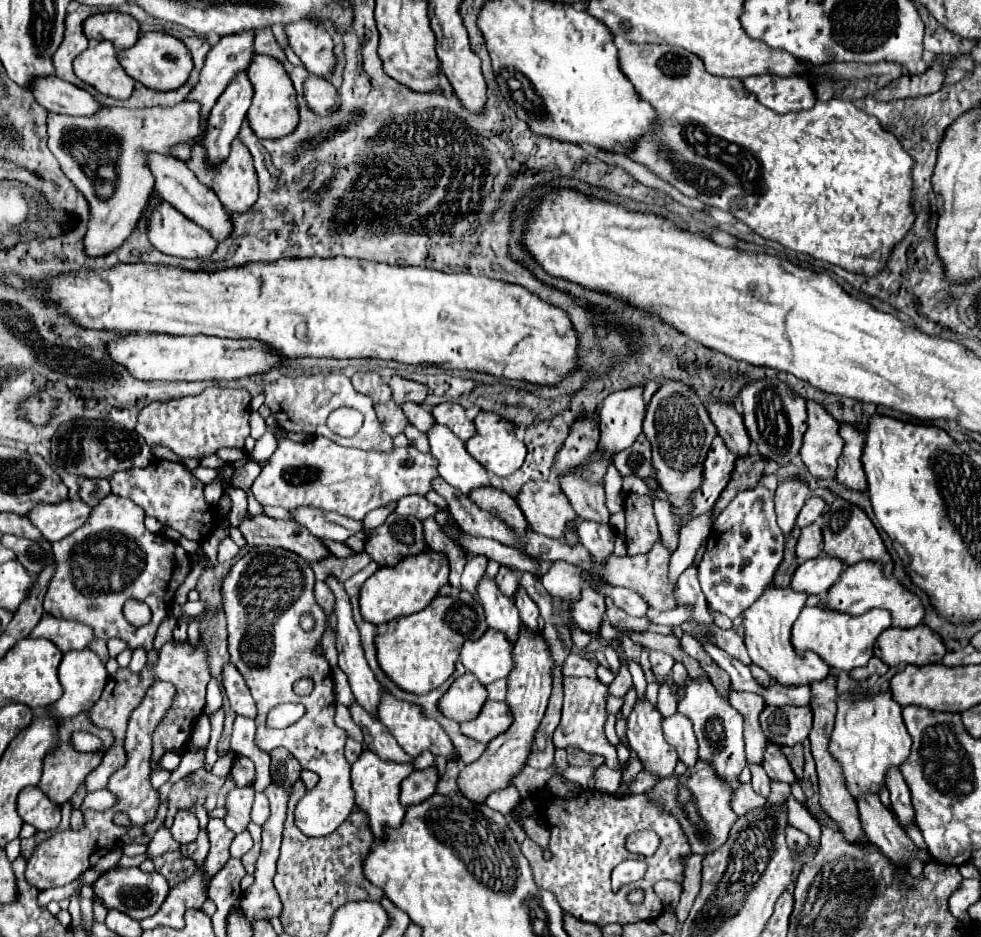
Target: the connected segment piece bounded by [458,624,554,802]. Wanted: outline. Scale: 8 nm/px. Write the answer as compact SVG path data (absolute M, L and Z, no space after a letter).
M520 624L520 634L518 640L514 642L514 662L516 666L514 672L510 672L508 676L508 696L506 696L506 704L514 714L514 722L504 734L496 736L488 744L484 756L480 756L474 764L464 766L458 774L460 792L476 802L484 802L490 792L506 788L512 782L512 778L524 768L526 752L530 752L530 736L534 736L534 728L538 728L552 692L554 658L550 654L548 642L544 640L542 632L532 632L524 624Z

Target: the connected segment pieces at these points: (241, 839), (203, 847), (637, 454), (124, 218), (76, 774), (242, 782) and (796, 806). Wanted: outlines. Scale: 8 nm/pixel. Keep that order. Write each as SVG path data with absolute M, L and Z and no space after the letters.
M246 830L246 832L240 832L240 834L236 834L236 838L234 838L234 842L232 842L232 846L230 846L230 854L234 856L234 858L242 858L250 848L252 848L252 836L250 836L250 832Z
M202 828L202 830L200 830L200 834L198 834L198 838L196 838L194 842L190 842L190 844L182 846L180 850L182 850L182 854L186 854L186 856L190 856L190 858L194 858L194 860L196 860L196 864L200 866L200 864L204 862L206 854L208 854L208 846L210 846L210 842L208 842L208 832L206 832L206 828Z
M640 434L630 448L616 452L612 458L614 458L612 460L614 466L622 476L636 474L640 478L646 478L646 476L654 478L654 468L650 464L650 442L646 440L644 434Z
M178 102L172 108L142 108L142 110L128 110L128 108L106 108L102 106L92 116L68 116L68 114L54 114L48 112L48 148L56 156L62 172L68 180L78 188L78 192L86 198L90 206L90 222L88 232L84 238L86 254L88 256L104 256L120 248L120 244L130 236L130 232L142 220L146 204L154 194L154 176L148 168L146 154L156 152L162 156L174 156L172 150L178 144L196 144L206 136L206 126L200 124L202 112L198 102Z
M84 710L84 712L80 712L78 716L74 716L74 718L62 722L62 726L60 726L60 746L58 746L58 752L52 752L52 756L46 758L44 774L42 774L42 780L40 780L40 784L38 784L38 788L40 788L52 802L56 802L56 804L60 804L60 806L74 796L74 792L78 790L78 786L80 786L80 784L84 782L84 778L102 762L102 756L104 756L104 752L78 752L78 750L72 746L72 734L74 734L74 732L80 732L80 730L86 730L86 732L92 732L92 734L100 736L106 748L110 748L110 746L114 744L112 732L110 732L108 728L98 728L98 726L94 726L94 724L90 722L90 718L88 718L88 712L90 712L90 710Z
M238 756L238 760L234 762L232 766L232 778L236 782L238 788L254 788L254 782L256 782L256 770L254 770L254 764L242 756Z
M792 794L788 797L788 809L789 824L809 835L811 839L819 841L821 836L819 823Z

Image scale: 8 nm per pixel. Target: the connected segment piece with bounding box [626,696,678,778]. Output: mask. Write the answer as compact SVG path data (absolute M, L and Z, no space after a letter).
M646 696L636 700L626 718L626 736L630 748L642 760L644 770L654 772L658 778L674 774L678 754L664 738L660 710Z

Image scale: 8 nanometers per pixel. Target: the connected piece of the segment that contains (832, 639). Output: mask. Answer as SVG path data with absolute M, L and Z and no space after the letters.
M804 606L792 628L792 644L798 652L812 650L818 656L822 656L822 660L828 666L850 672L852 668L868 664L868 660L874 656L876 638L880 636L880 632L884 632L890 626L892 626L892 616L884 608L870 608L860 616L850 616L846 612L828 610L820 606Z

